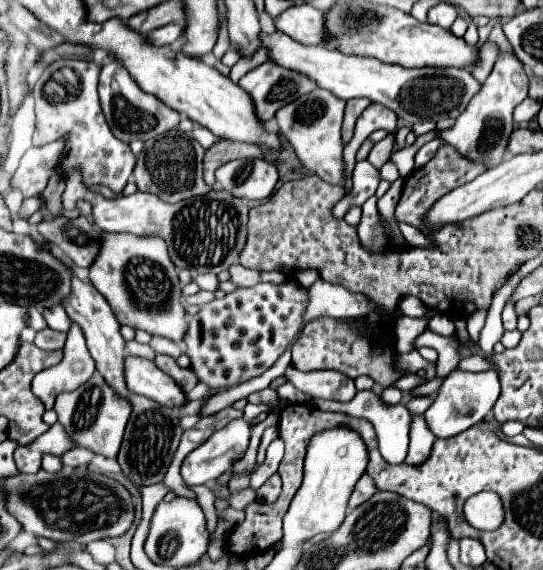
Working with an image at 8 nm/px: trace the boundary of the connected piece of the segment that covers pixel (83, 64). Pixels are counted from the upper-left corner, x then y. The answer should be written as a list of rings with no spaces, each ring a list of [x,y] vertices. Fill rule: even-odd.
[[[61,58],[47,66],[43,76],[33,88],[37,130],[33,134],[33,146],[45,146],[59,138],[65,138],[65,146],[59,156],[59,174],[67,176],[71,170],[81,172],[85,186],[103,184],[113,192],[121,192],[127,184],[129,174],[135,168],[137,158],[133,156],[127,142],[117,140],[101,112],[97,82],[101,66],[85,58]]]

